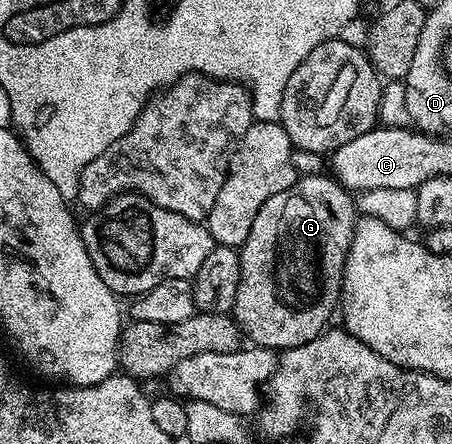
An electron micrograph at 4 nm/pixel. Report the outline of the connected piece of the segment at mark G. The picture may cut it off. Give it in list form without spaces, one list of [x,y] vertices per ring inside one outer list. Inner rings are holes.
[[[325,173],[300,176],[296,183],[293,183],[287,189],[283,189],[283,193],[275,193],[275,197],[263,201],[263,209],[259,209],[259,213],[255,213],[255,221],[251,221],[251,233],[247,233],[247,241],[239,248],[241,256],[241,280],[239,281],[239,293],[235,293],[235,305],[231,312],[233,318],[241,326],[242,336],[252,346],[268,347],[269,350],[280,353],[289,347],[307,345],[307,341],[319,337],[322,331],[330,326],[329,318],[335,315],[341,302],[343,269],[347,261],[349,246],[353,240],[353,228],[356,227],[358,218],[359,212],[354,196],[346,187],[337,182],[336,179]]]

